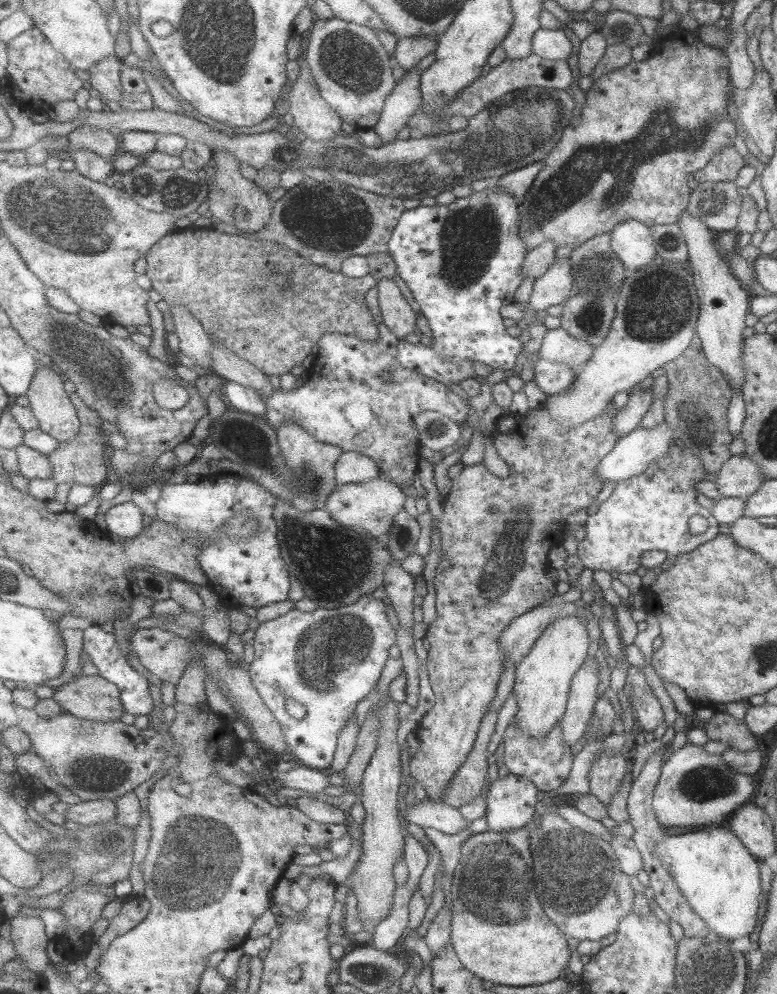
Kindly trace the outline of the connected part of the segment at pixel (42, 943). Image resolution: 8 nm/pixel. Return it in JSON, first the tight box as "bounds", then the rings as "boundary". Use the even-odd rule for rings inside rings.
{"bounds":[11,916,53,975],"boundary":[[[17,916],[11,922],[12,940],[15,942],[17,956],[30,971],[45,975],[48,967],[53,964],[49,953],[49,944],[46,922],[42,918]]]}

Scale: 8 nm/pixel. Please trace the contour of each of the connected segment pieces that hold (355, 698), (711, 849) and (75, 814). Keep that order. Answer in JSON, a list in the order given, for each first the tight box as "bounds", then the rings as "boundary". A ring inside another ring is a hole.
[{"bounds":[248,595,399,772],"boundary":[[[373,595],[363,596],[354,604],[336,609],[318,608],[312,612],[302,612],[294,608],[260,624],[252,642],[256,659],[248,667],[255,685],[287,733],[288,757],[325,772],[330,771],[339,749],[340,735],[355,715],[358,704],[364,698],[373,698],[391,659],[391,649],[398,644],[398,633],[399,630],[390,622],[385,599],[380,600]],[[294,699],[307,706],[308,714],[304,718],[296,718],[290,712],[288,703]]]},{"bounds":[652,826,760,941],"boundary":[[[724,826],[696,827],[696,832],[664,839],[652,844],[652,850],[660,858],[660,864],[680,887],[690,908],[701,916],[710,930],[733,941],[749,936],[758,922],[760,910],[760,860],[752,855],[744,844]]]},{"bounds":[67,799,119,825],"boundary":[[[115,799],[82,801],[67,810],[67,822],[80,825],[98,825],[119,816],[119,806]]]}]

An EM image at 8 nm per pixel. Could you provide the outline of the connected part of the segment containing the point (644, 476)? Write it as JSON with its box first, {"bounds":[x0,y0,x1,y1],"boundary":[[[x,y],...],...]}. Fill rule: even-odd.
{"bounds":[576,443,720,573],"boundary":[[[677,443],[661,459],[650,463],[643,473],[617,482],[612,495],[588,514],[582,527],[586,537],[578,541],[576,553],[582,566],[593,571],[633,573],[641,566],[643,552],[659,550],[675,558],[712,540],[720,534],[719,522],[710,509],[698,504],[695,485],[702,482],[708,473],[693,450]],[[694,514],[700,514],[709,521],[707,531],[700,535],[693,535],[688,529],[688,520]]]}

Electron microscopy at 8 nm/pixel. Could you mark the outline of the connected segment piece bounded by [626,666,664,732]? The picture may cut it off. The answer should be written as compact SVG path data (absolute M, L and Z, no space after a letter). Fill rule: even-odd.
M630 666L627 672L626 682L632 687L632 701L630 709L634 710L634 717L643 728L643 732L653 732L662 722L664 722L664 712L658 698L652 693L644 668Z

